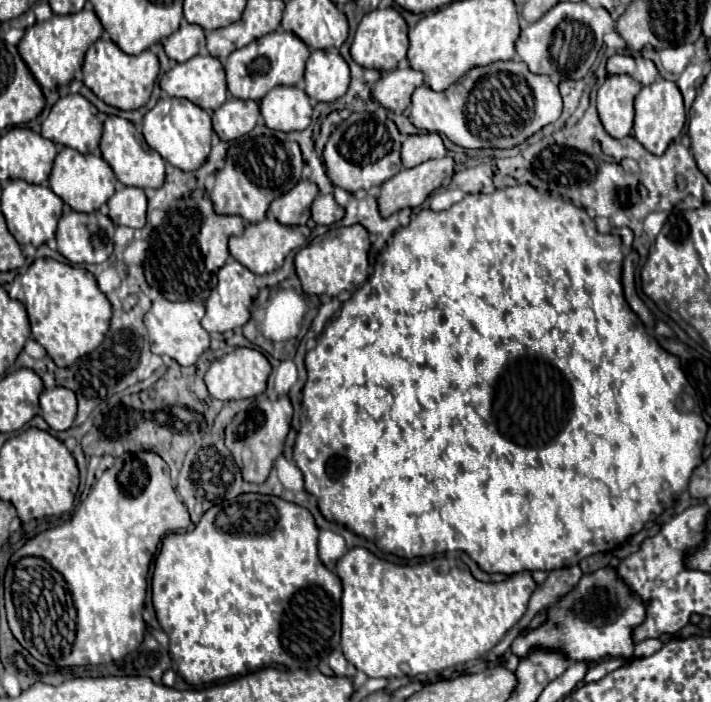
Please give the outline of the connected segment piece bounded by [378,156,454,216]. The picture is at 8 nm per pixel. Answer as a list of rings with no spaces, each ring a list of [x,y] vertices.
[[[450,156],[428,160],[408,170],[400,170],[380,188],[378,206],[382,216],[390,216],[402,208],[418,208],[434,190],[442,186],[446,178],[452,176],[454,160]]]

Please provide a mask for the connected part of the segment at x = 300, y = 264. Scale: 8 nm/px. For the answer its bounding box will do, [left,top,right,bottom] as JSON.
[294,224,368,296]

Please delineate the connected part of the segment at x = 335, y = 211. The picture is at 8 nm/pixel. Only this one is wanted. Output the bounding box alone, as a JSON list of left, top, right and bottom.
[312,194,344,224]

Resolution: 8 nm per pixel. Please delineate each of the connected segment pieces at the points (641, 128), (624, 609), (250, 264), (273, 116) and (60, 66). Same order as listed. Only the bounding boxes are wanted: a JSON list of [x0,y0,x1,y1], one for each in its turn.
[[634,78,686,156],[512,568,644,662],[230,218,306,274],[260,86,312,130],[18,10,104,90]]

